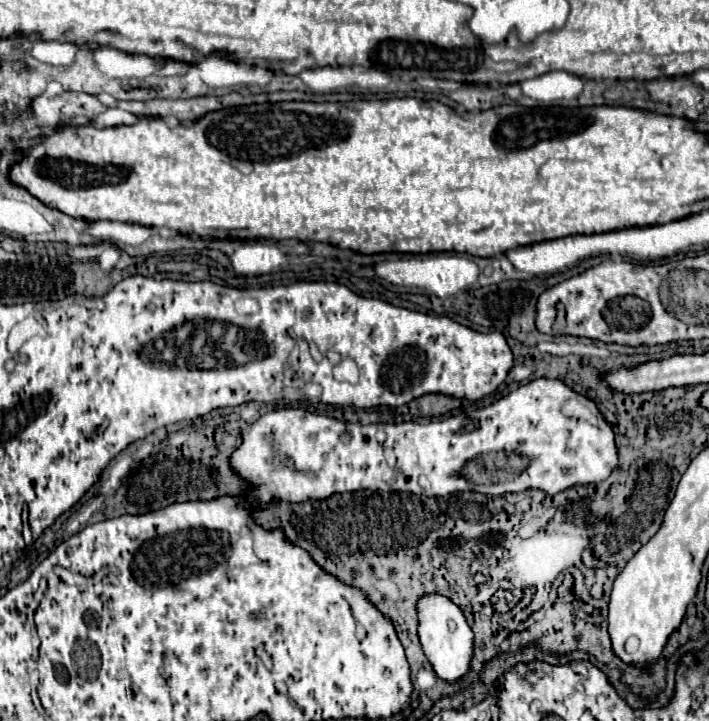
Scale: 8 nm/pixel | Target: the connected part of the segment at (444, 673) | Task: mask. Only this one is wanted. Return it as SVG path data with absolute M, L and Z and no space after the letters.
M424 595L418 601L418 617L420 617L420 643L424 647L424 653L434 667L436 675L446 681L454 683L454 665L470 665L474 657L474 633L470 625L466 623L462 611L442 595Z

